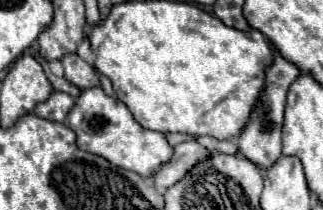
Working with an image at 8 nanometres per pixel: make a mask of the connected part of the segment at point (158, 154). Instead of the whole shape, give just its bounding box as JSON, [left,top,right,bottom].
[67,87,173,177]

